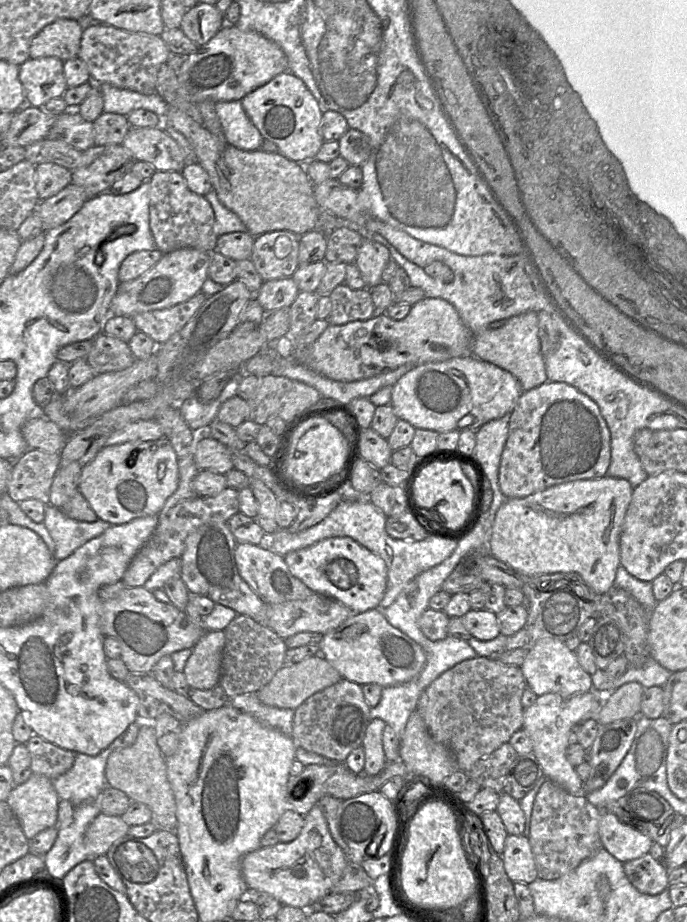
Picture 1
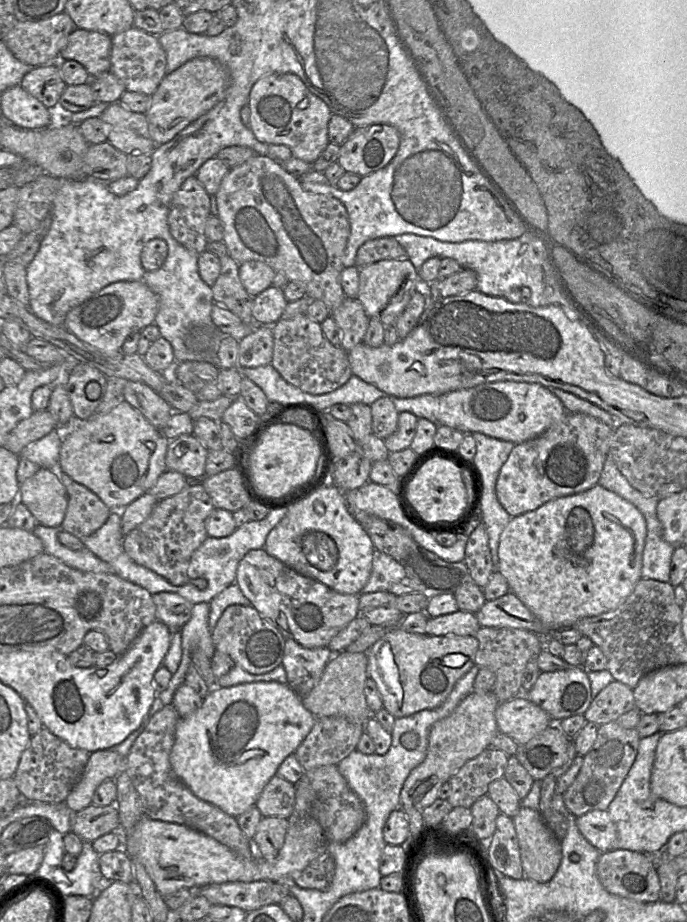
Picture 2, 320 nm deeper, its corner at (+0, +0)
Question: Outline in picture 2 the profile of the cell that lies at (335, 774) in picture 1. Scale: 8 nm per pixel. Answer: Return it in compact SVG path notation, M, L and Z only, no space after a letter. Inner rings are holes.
M278 775L273 776L262 790L256 806L262 817L288 819L295 803L295 786Z

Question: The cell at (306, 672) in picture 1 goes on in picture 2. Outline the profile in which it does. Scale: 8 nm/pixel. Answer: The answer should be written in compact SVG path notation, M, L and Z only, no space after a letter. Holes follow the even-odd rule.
M364 652L335 653L325 666L319 682L308 694L301 697L302 704L315 717L343 717L352 723L365 724L373 715L364 695L364 686L368 679L367 663Z

